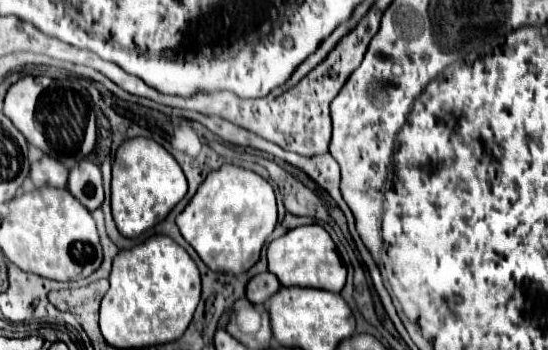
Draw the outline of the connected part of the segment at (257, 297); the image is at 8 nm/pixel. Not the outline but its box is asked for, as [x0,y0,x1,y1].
[247,271,281,305]

